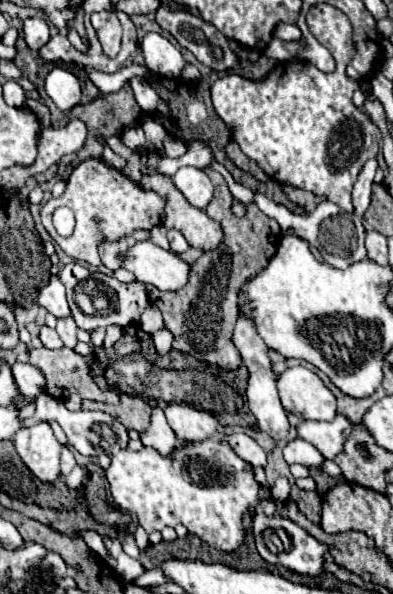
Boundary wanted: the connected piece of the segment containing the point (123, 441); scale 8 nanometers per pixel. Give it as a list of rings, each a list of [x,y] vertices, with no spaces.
[[[48,393],[36,397],[36,413],[30,419],[26,419],[24,425],[34,425],[40,421],[56,421],[64,429],[70,445],[74,445],[82,455],[88,457],[96,457],[102,451],[106,455],[114,455],[118,449],[126,449],[130,441],[128,429],[122,423],[118,423],[112,415],[102,411],[68,411],[60,399],[54,399]]]

